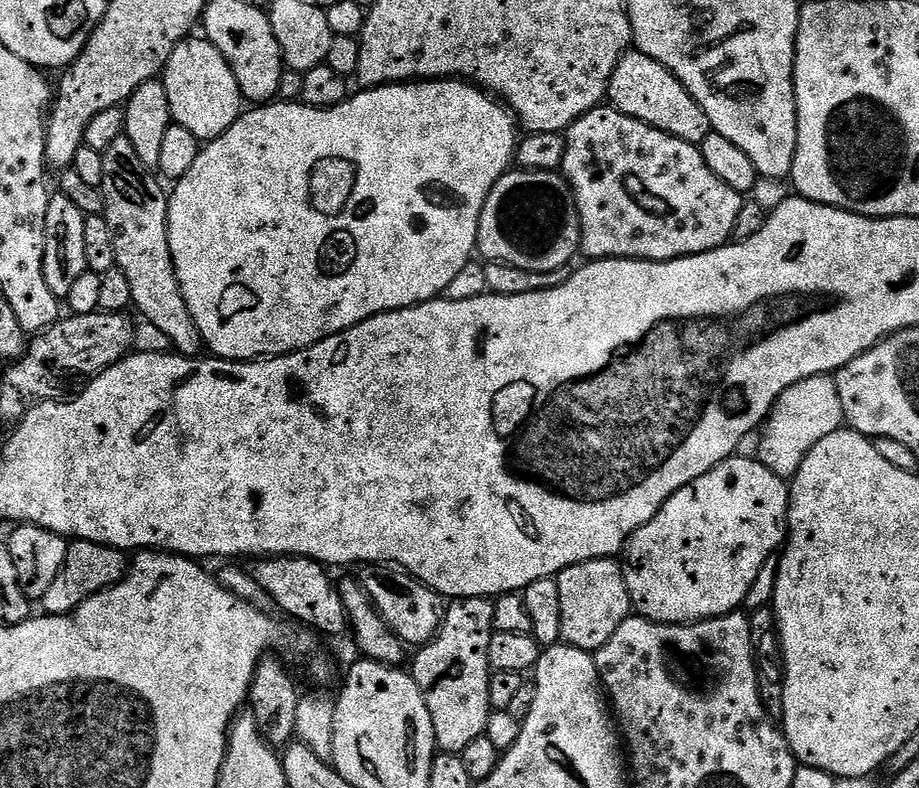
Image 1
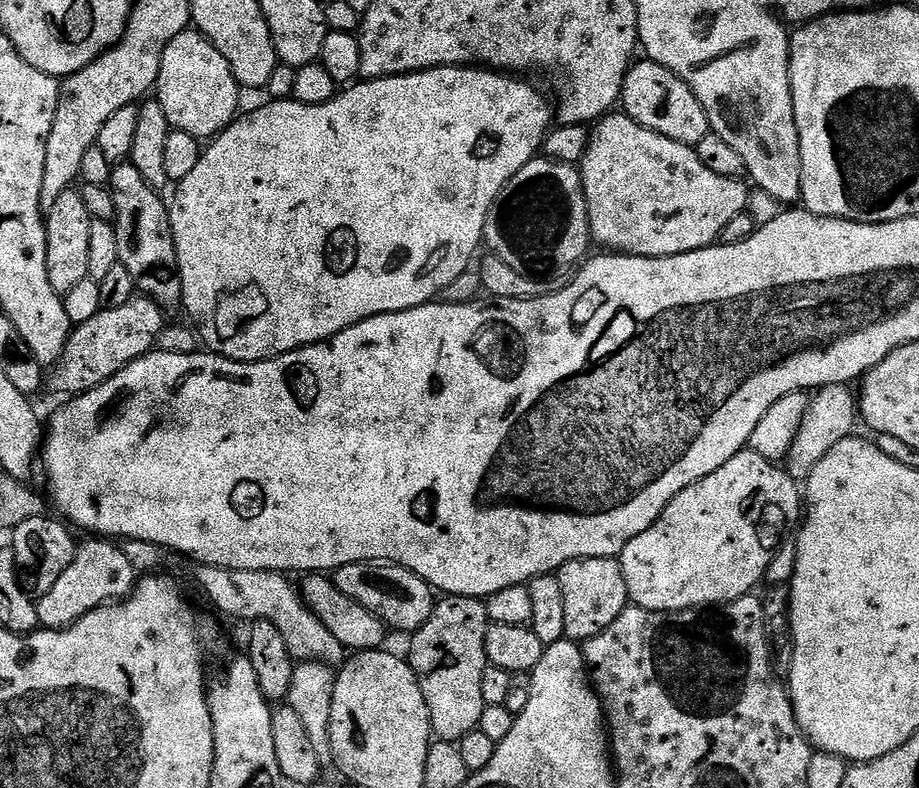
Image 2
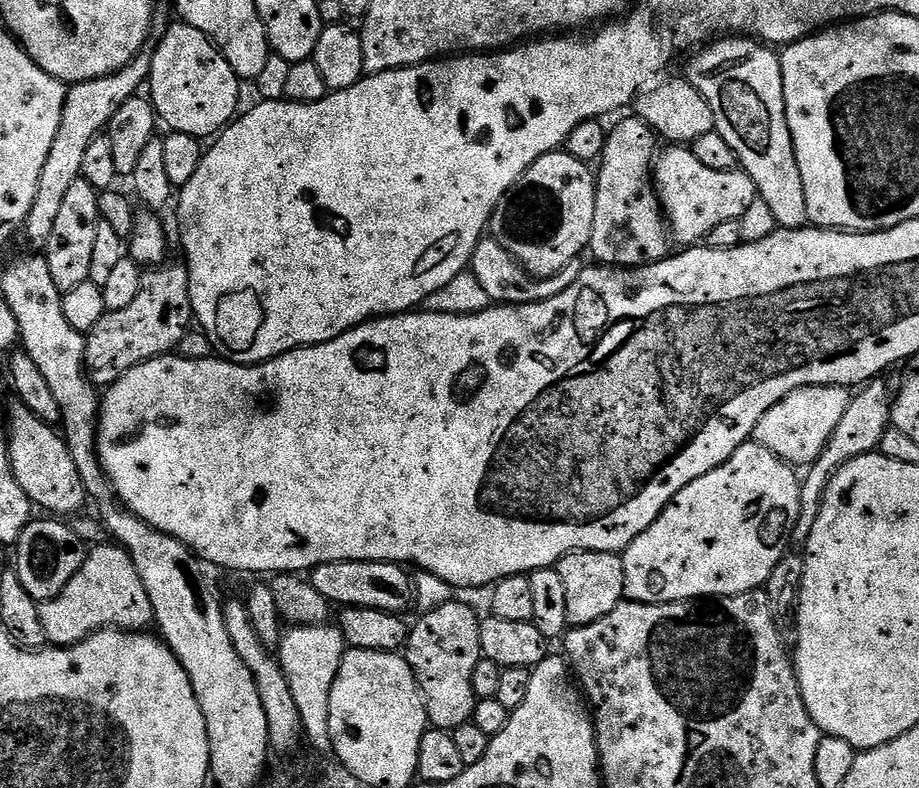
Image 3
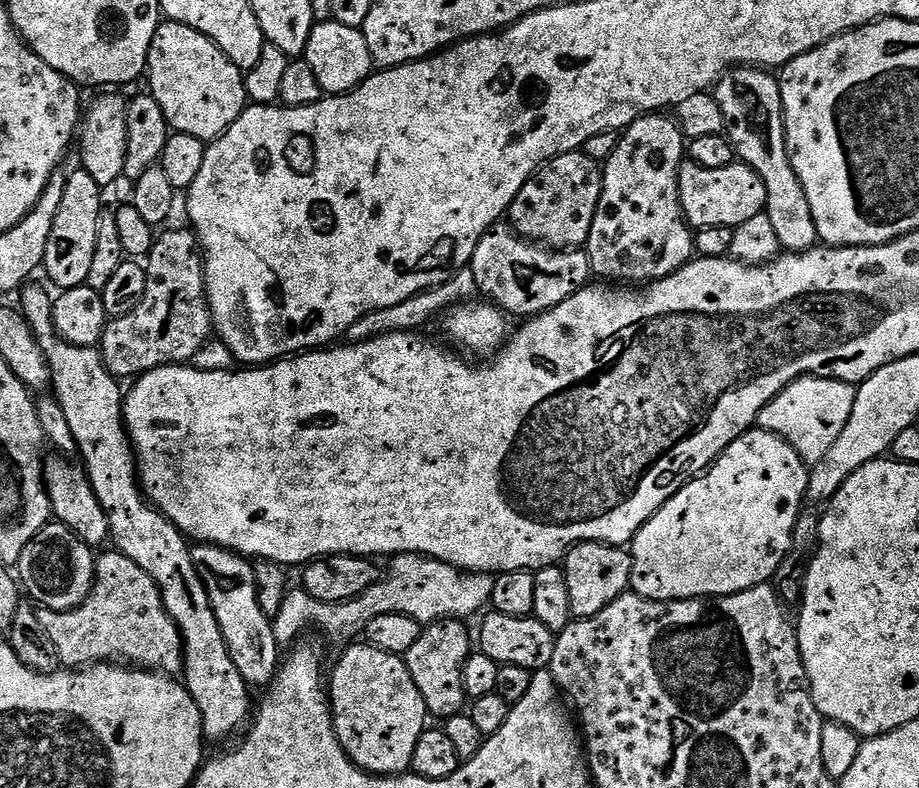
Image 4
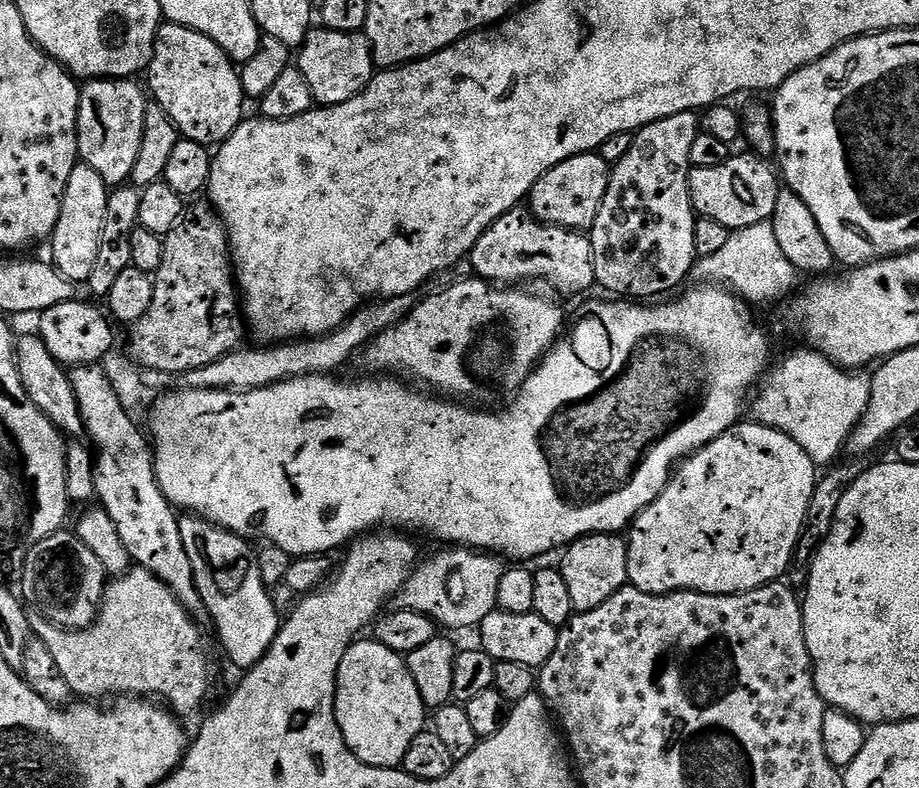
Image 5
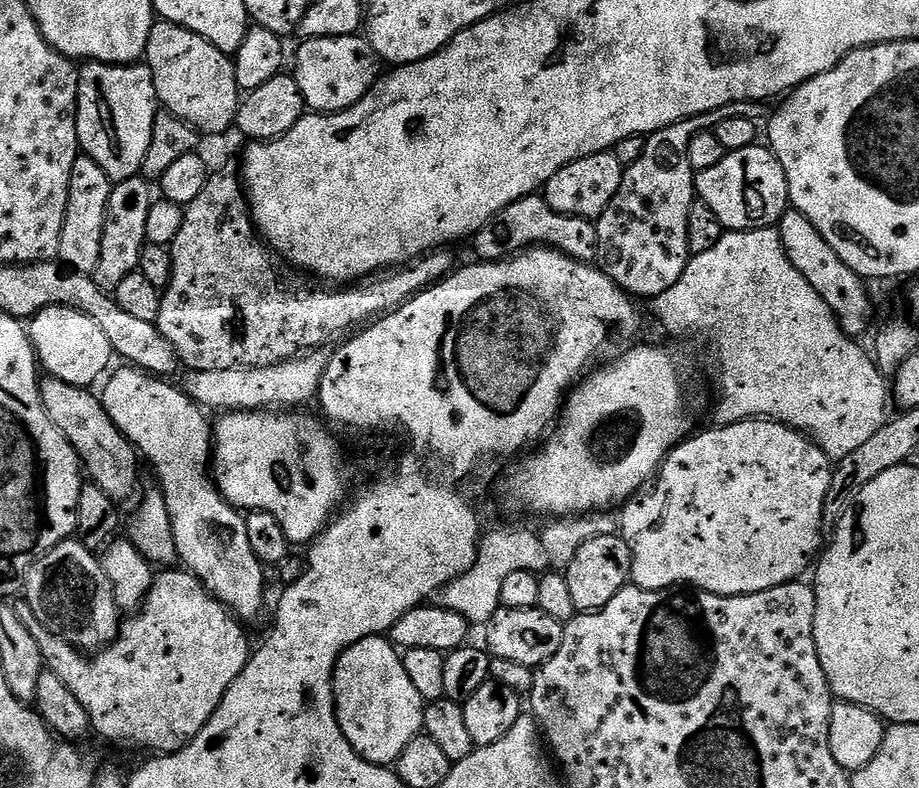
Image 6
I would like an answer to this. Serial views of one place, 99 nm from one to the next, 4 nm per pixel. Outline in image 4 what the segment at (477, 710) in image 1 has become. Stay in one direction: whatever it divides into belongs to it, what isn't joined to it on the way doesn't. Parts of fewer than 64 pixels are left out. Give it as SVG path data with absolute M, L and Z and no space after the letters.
M437 620L421 631L418 642L414 642L402 657L410 670L410 678L414 678L414 686L418 686L418 694L422 694L422 702L426 702L429 717L436 719L437 716L440 722L461 715L466 708L462 666L474 651L474 640L468 637L468 626L462 620Z

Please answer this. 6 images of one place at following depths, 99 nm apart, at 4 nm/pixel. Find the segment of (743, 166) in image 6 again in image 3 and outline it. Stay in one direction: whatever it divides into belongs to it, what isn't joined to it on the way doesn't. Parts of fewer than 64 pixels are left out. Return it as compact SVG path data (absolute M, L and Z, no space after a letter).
M668 146L663 152L664 149L654 164L655 189L667 231L680 246L696 246L707 241L714 226L740 220L742 214L746 214L750 202L758 198L754 182L743 170L709 170L702 166L702 162L698 162L698 158L694 158L688 146Z

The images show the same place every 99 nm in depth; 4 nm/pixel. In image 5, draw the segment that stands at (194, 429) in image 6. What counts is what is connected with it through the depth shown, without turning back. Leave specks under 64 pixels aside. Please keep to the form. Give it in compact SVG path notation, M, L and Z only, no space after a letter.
M185 515L180 521L182 530L182 546L186 546L186 558L190 558L190 566L194 570L194 582L198 594L204 603L207 619L216 623L216 632L220 635L220 642L228 660L239 670L253 668L262 662L264 655L270 650L274 638L280 632L282 623L281 613L272 601L269 585L262 582L262 574L258 570L256 552L249 541L236 532L220 528L209 520L202 520L198 516Z

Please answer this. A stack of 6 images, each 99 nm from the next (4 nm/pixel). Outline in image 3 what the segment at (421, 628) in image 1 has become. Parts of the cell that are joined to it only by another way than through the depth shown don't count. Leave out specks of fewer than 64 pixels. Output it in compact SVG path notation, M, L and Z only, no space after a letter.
M343 560L333 564L320 564L311 569L310 581L314 590L332 606L350 608L377 608L383 612L404 614L414 600L414 580L407 576L399 564L382 560Z

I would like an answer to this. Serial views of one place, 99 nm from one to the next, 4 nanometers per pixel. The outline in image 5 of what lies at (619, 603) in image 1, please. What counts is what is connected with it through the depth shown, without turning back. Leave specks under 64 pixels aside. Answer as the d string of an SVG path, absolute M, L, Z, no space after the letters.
M595 532L589 536L579 536L573 544L563 549L562 555L564 561L559 561L558 567L562 578L566 578L573 613L598 610L602 602L610 602L614 594L629 587L628 542L623 535Z

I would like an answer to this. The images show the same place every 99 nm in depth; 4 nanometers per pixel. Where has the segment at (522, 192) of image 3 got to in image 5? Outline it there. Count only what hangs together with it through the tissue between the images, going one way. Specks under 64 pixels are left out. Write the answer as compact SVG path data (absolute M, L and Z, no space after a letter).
M599 151L566 158L566 162L558 162L554 170L546 170L546 174L542 174L538 182L534 182L526 197L526 207L544 224L590 230L606 197L611 174L612 168L600 157Z

